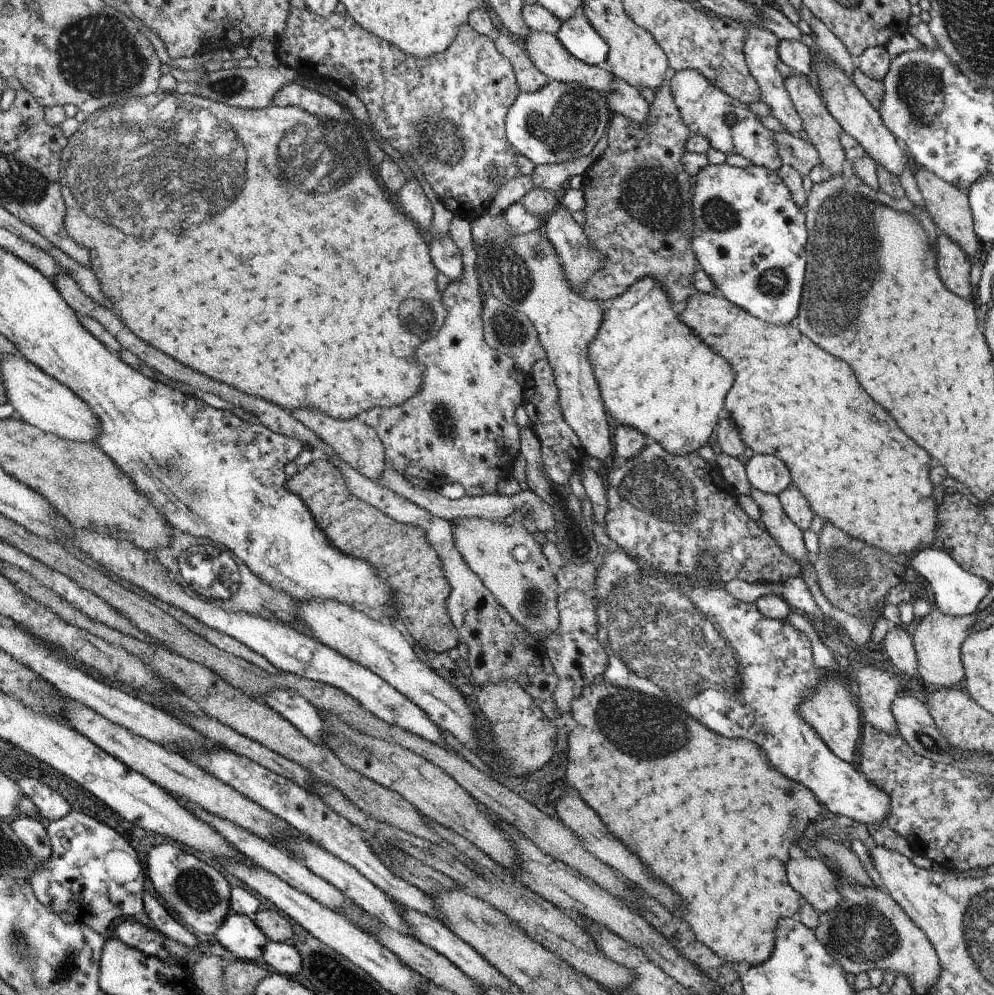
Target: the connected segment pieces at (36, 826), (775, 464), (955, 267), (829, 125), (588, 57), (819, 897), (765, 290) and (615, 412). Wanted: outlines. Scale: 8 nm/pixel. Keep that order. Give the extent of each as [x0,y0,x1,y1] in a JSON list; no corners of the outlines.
[[11,815,51,865],[745,455,792,494],[936,232,976,299],[785,74,846,176],[556,12,608,66],[786,857,842,914],[690,163,808,325],[588,278,734,455]]

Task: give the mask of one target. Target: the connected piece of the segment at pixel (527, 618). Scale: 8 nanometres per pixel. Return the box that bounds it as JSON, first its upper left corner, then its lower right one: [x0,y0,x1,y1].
[451,517,561,644]

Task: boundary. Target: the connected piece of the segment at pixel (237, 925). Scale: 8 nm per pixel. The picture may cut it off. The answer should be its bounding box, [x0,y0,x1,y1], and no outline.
[215,914,269,961]

